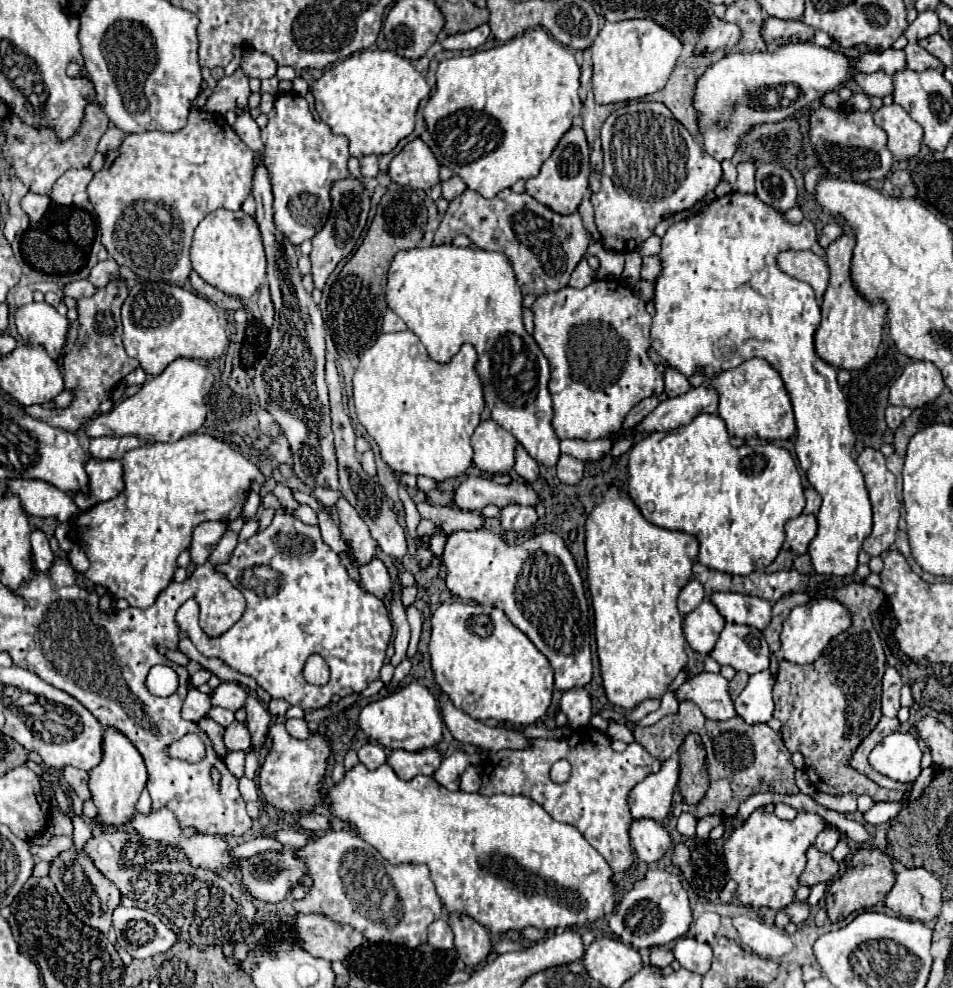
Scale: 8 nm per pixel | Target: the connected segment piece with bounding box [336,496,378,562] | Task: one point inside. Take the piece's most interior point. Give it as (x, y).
(354, 529)

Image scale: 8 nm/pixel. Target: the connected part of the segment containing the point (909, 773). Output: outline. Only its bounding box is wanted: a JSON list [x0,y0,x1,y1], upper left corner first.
[868,732,922,782]

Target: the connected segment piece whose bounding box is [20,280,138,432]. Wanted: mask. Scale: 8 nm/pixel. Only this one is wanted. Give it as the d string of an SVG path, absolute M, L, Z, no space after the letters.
M114 280L114 282L108 282L104 288L98 288L94 296L78 300L78 322L80 322L78 346L80 348L74 348L70 354L66 354L64 366L62 366L64 386L68 392L72 392L74 402L70 402L70 406L64 410L46 408L46 406L20 406L28 416L68 432L78 432L84 426L84 422L98 412L98 406L108 398L108 392L120 380L124 380L126 374L138 368L138 360L130 358L122 346L120 308L126 296L128 296L126 282Z

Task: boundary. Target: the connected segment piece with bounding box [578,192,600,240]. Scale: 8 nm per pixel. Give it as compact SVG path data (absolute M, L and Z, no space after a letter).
M590 192L584 196L584 200L580 202L578 206L578 212L583 220L583 224L589 234L592 234L596 240L600 240L600 232L596 230L596 224L594 224L594 208L592 208L592 202L590 202Z

